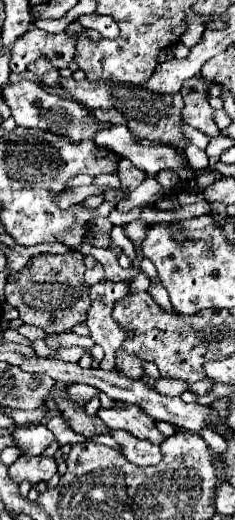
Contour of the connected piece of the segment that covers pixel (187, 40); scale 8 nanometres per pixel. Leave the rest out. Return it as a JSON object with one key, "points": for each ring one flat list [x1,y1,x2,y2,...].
{"points":[[190,17,186,23,188,23,188,27,186,27,184,35,180,37,180,43,186,45,186,47,192,47,192,45,202,37,204,27,200,27,200,25,204,25,204,23,202,23,200,17]]}

